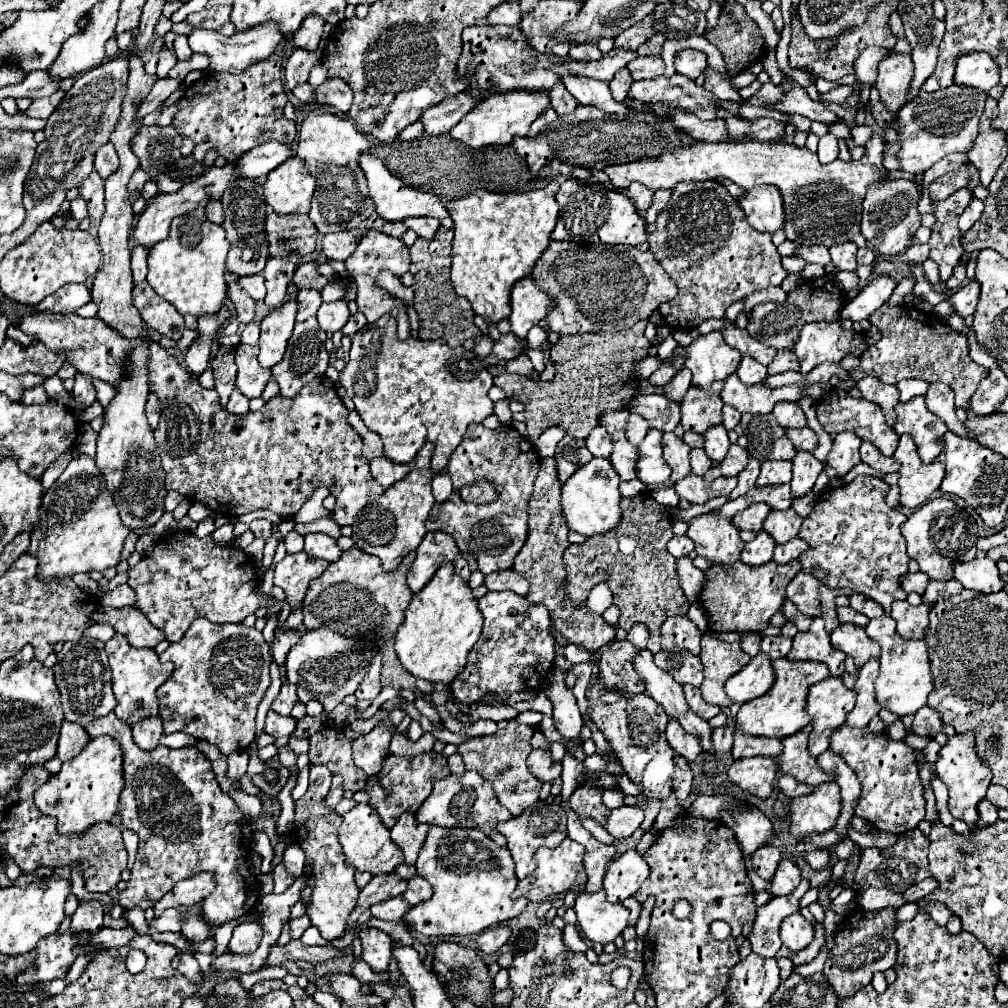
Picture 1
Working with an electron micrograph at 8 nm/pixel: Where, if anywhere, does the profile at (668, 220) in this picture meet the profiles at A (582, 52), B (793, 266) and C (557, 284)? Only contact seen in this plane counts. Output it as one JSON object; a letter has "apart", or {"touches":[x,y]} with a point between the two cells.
{"A":"apart","B":{"touches":[782,266]},"C":{"touches":[667,276]}}

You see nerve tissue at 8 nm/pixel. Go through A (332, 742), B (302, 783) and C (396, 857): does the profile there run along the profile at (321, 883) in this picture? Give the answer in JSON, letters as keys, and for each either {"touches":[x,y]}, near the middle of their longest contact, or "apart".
{"A":{"touches":[323,765]},"B":{"touches":[308,784]},"C":{"touches":[342,848]}}

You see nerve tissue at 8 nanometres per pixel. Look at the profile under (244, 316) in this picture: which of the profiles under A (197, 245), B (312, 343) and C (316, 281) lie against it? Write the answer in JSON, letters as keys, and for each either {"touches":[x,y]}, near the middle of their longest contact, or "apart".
{"A":{"touches":[225,282]},"B":"apart","C":"apart"}

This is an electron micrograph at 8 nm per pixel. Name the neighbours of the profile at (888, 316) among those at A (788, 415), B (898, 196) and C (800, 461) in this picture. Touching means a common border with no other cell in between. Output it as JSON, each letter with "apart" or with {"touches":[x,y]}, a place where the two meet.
{"A":"apart","B":"apart","C":"apart"}

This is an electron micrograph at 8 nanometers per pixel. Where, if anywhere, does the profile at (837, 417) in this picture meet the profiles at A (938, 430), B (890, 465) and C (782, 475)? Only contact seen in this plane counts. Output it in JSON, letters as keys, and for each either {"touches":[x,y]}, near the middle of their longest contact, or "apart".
{"A":{"touches":[895,432]},"B":{"touches":[877,448]},"C":"apart"}

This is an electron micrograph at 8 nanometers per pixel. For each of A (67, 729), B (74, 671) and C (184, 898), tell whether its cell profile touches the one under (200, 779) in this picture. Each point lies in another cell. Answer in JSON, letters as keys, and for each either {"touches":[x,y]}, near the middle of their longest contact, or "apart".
{"A":{"touches":[87,733]},"B":{"touches":[99,717]},"C":{"touches":[185,879]}}

